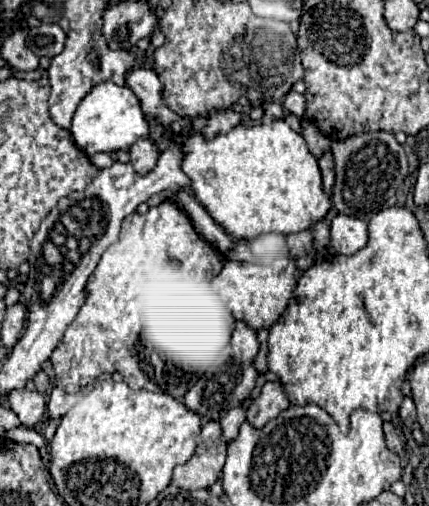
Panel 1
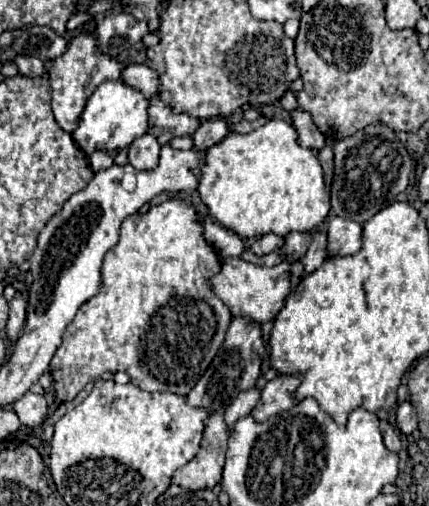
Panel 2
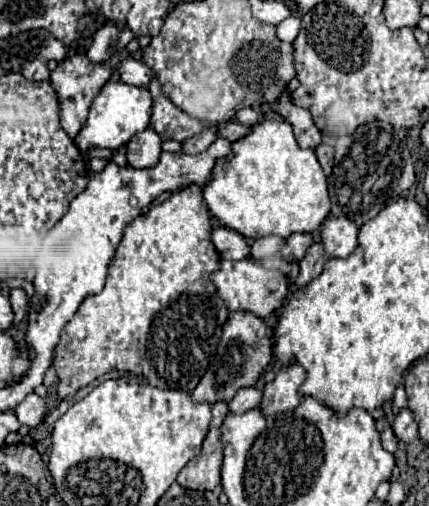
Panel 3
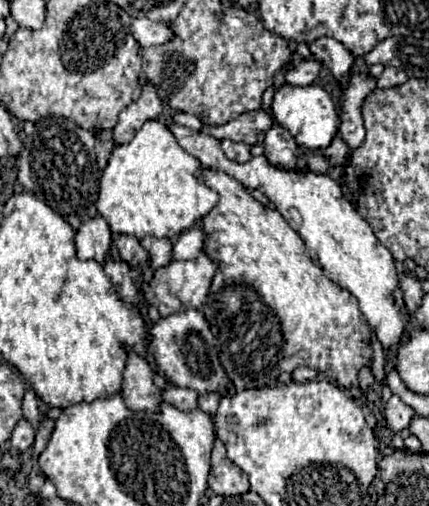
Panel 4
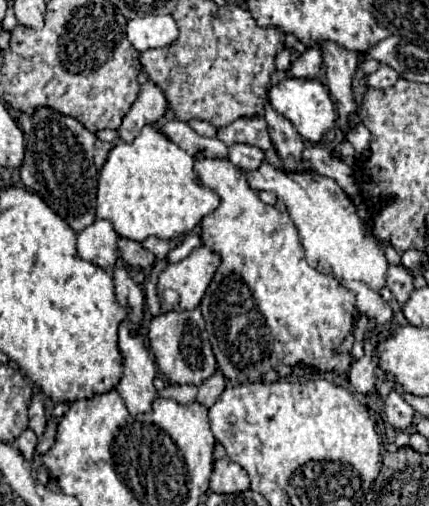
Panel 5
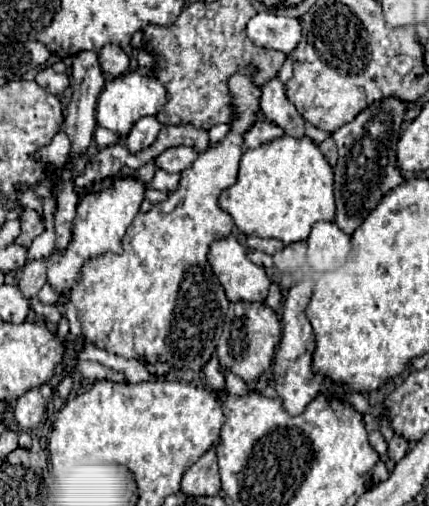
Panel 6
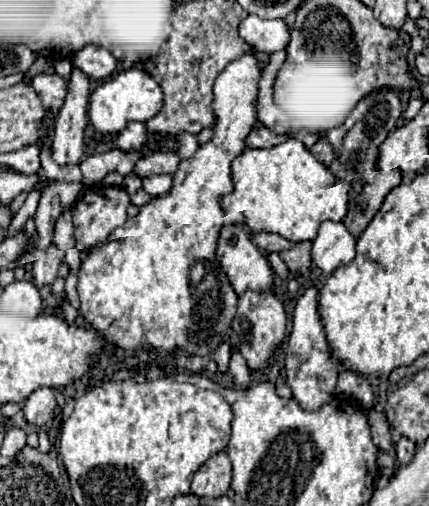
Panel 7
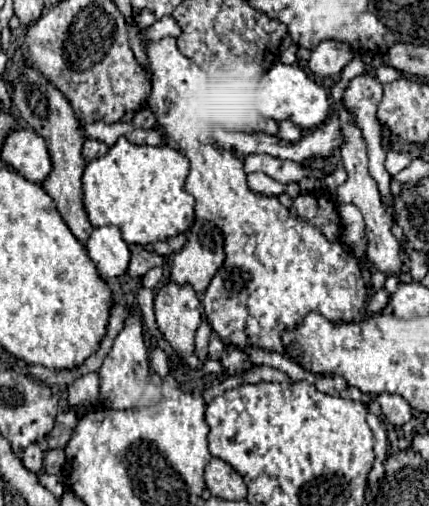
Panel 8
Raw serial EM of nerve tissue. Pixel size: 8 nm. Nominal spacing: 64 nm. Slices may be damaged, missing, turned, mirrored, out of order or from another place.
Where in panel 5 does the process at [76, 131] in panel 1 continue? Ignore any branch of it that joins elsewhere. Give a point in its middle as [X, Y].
[304, 103]

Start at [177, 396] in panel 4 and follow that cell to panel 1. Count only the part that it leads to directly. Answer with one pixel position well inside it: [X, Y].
[231, 423]

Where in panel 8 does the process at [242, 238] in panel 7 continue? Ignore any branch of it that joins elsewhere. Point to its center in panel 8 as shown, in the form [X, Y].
[196, 263]

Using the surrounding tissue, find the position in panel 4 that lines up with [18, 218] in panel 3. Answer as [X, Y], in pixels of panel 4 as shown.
[409, 222]

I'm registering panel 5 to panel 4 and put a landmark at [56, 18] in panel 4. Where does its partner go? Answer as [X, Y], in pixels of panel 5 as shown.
[56, 17]

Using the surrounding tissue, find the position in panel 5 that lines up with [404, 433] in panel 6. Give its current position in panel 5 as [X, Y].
[24, 433]

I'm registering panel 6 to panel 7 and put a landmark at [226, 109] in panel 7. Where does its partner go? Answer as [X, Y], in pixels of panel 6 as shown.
[235, 107]

